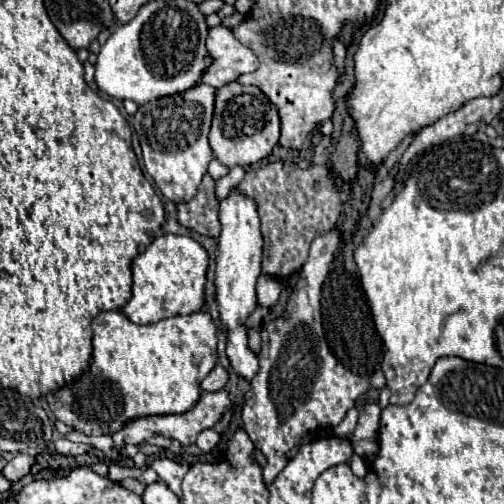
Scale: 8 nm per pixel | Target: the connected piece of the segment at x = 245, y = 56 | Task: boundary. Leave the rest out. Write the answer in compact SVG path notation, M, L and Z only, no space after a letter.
M222 25L208 29L206 47L212 63L208 65L208 71L204 71L202 81L212 87L222 87L230 81L236 81L238 75L258 69L256 55Z

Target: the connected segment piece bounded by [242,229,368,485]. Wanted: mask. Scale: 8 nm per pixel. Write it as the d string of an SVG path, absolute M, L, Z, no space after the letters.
M338 229L318 235L312 241L308 261L300 269L300 279L296 281L294 291L288 295L288 317L272 319L264 323L260 331L260 371L250 381L250 391L244 395L242 423L256 449L260 449L268 459L268 465L264 467L266 485L270 485L284 469L288 449L298 445L304 433L318 427L336 427L344 419L346 411L354 407L358 395L368 391L368 379L344 369L344 365L330 353L322 329L320 287L328 275L338 241Z

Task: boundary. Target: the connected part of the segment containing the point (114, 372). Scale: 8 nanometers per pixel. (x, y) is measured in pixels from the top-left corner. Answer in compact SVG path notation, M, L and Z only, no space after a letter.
M102 311L92 321L94 331L94 357L90 369L56 393L50 395L48 403L56 419L72 425L74 429L86 435L112 435L120 431L130 419L144 415L168 415L168 413L186 413L200 399L200 383L216 365L216 325L206 311L192 315L178 315L162 319L152 325L136 325L122 311Z

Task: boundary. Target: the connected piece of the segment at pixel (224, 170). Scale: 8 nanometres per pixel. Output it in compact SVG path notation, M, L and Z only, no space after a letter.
M212 159L212 163L210 163L210 167L208 167L208 173L216 179L216 181L220 181L222 177L226 177L228 173L230 173L230 167L226 167L226 165L222 165L218 159Z

